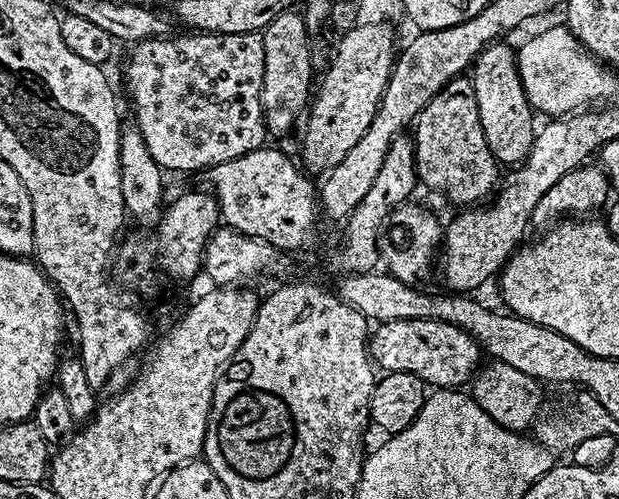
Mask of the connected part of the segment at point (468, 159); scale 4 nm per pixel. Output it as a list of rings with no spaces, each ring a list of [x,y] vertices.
[[[467,75],[454,77],[430,98],[429,104],[415,118],[415,128],[416,175],[423,187],[425,184],[426,187],[441,192],[446,199],[460,204],[456,206],[479,205],[497,187],[496,168],[498,169],[498,162],[493,158],[490,146],[486,146],[486,134],[482,134],[482,118],[478,118],[478,98],[474,98],[474,86]]]

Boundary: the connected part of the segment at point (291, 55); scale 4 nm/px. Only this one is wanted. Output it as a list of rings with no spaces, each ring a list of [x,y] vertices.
[[[286,10],[274,18],[262,30],[264,34],[264,73],[262,74],[262,94],[260,105],[264,115],[264,127],[267,135],[284,136],[301,119],[309,105],[314,90],[312,75],[312,46],[303,15],[299,11]]]

